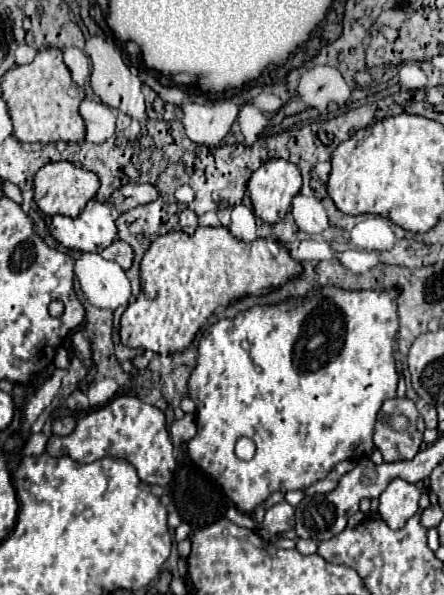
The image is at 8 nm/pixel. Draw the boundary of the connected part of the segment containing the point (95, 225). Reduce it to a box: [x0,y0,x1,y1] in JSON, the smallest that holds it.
[48,198,116,254]

